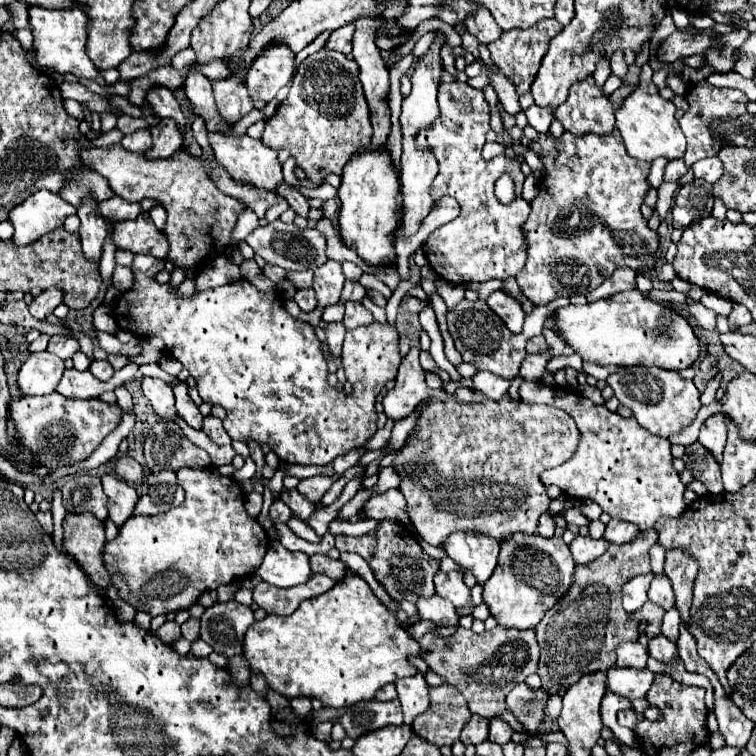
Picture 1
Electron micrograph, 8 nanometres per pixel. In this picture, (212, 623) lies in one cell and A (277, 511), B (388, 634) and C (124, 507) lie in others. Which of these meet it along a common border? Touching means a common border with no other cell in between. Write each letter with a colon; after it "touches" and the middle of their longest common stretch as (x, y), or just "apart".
A: apart
B: touches (245, 635)
C: apart

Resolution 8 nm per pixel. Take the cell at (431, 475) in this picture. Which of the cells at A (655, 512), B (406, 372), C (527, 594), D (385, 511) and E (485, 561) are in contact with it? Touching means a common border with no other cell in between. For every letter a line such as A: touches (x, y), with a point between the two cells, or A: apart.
A: touches (575, 426)
B: touches (442, 401)
C: touches (518, 533)
D: touches (406, 505)
E: touches (473, 532)

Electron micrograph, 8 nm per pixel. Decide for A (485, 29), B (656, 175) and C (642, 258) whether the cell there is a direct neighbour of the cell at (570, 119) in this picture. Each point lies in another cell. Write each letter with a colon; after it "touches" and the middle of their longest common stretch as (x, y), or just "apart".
A: apart
B: apart
C: touches (589, 133)

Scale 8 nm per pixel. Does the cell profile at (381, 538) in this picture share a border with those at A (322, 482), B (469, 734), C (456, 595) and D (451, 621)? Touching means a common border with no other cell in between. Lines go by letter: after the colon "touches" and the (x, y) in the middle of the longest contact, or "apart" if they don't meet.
A: apart
B: apart
C: touches (433, 581)
D: touches (424, 598)

